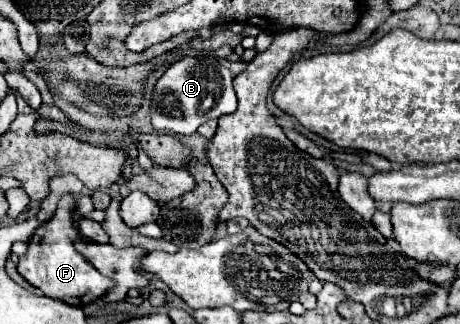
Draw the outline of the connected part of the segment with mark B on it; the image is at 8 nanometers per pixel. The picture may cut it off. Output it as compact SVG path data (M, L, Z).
M183 58L171 64L155 84L151 124L157 130L171 130L175 134L193 134L207 120L217 120L237 110L237 96L233 90L231 70L217 58Z

